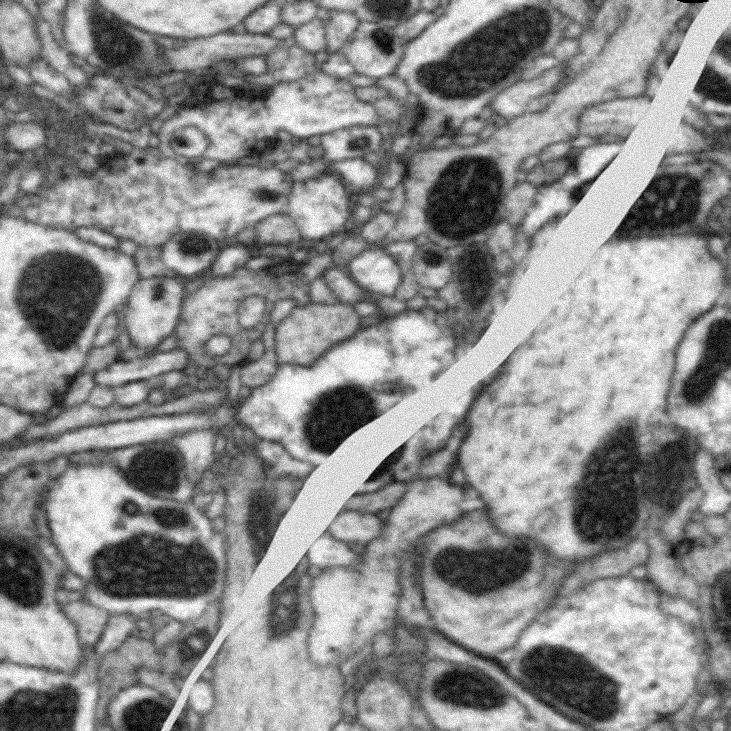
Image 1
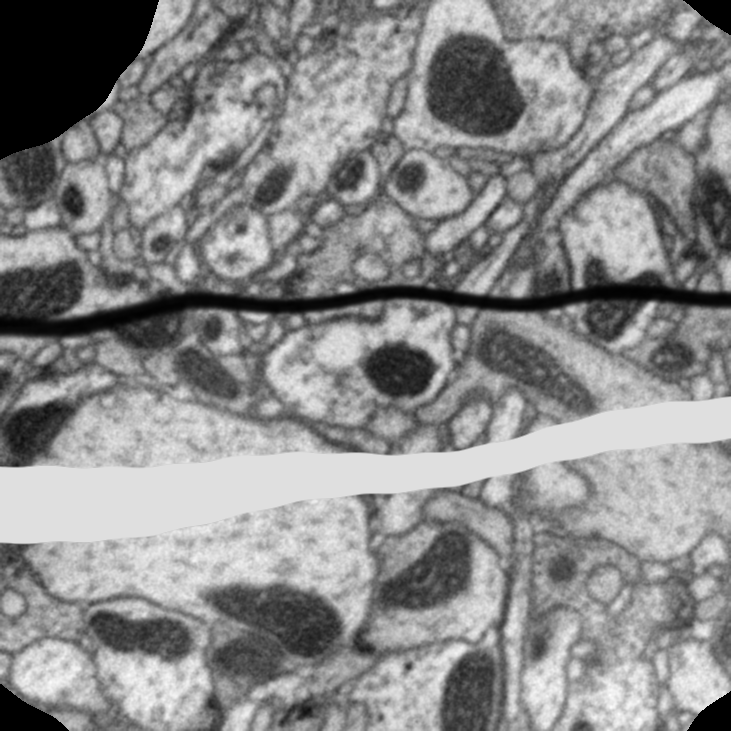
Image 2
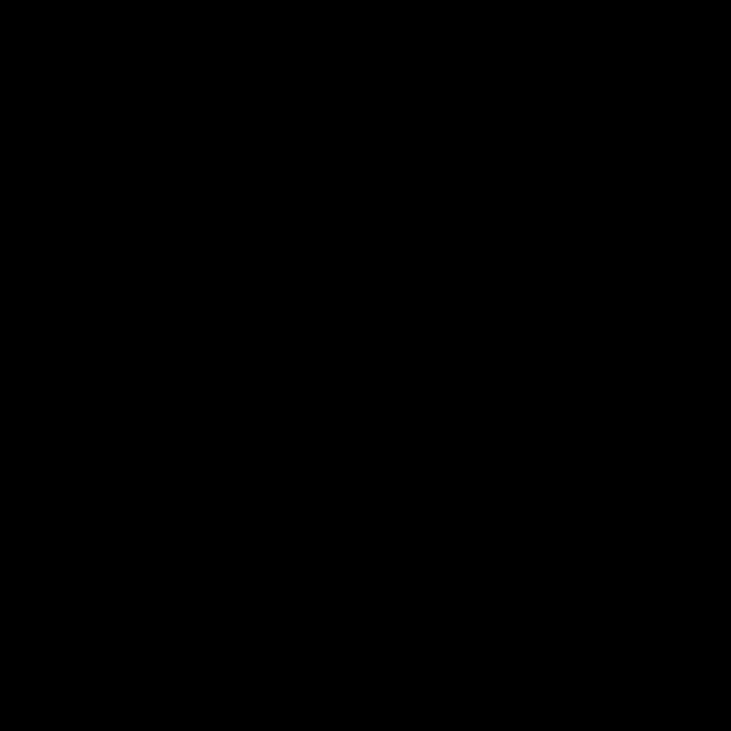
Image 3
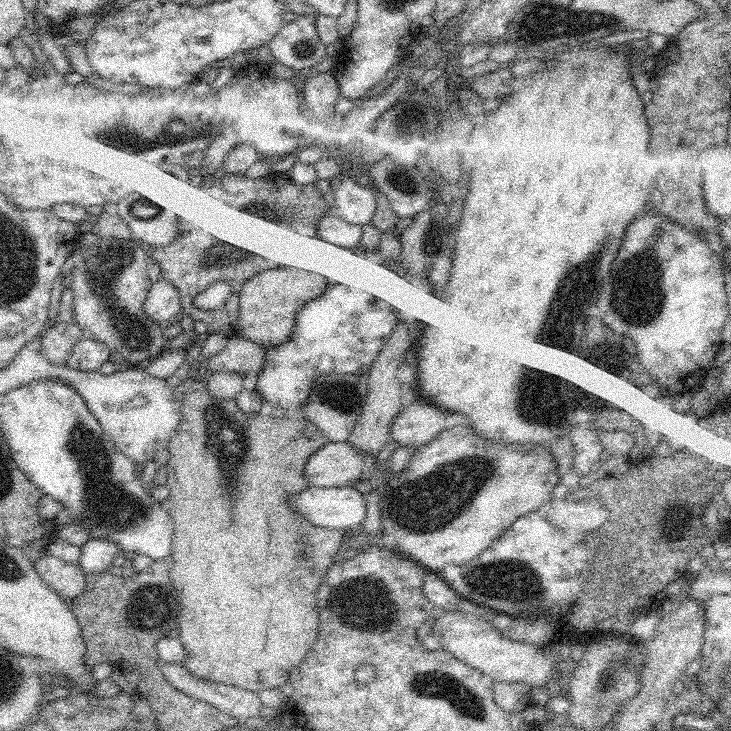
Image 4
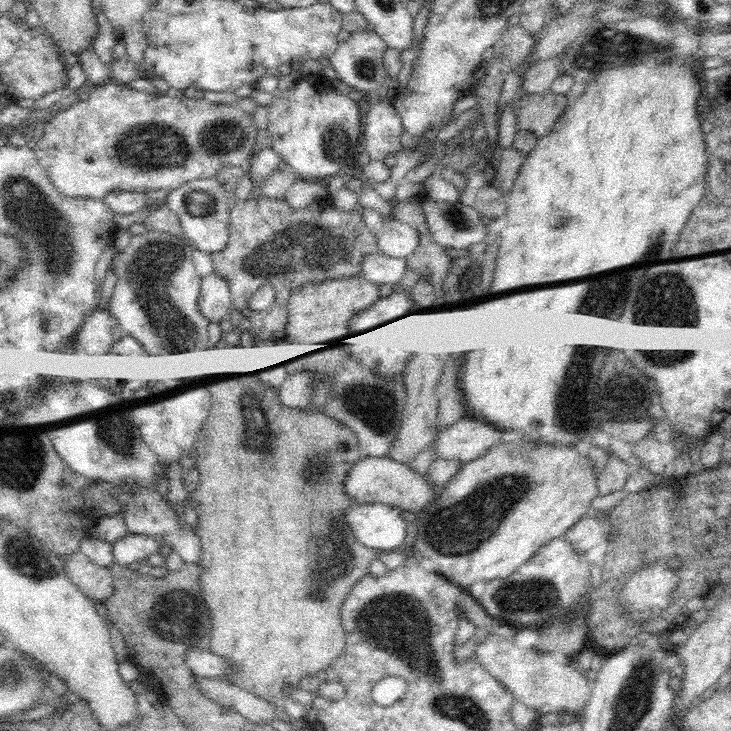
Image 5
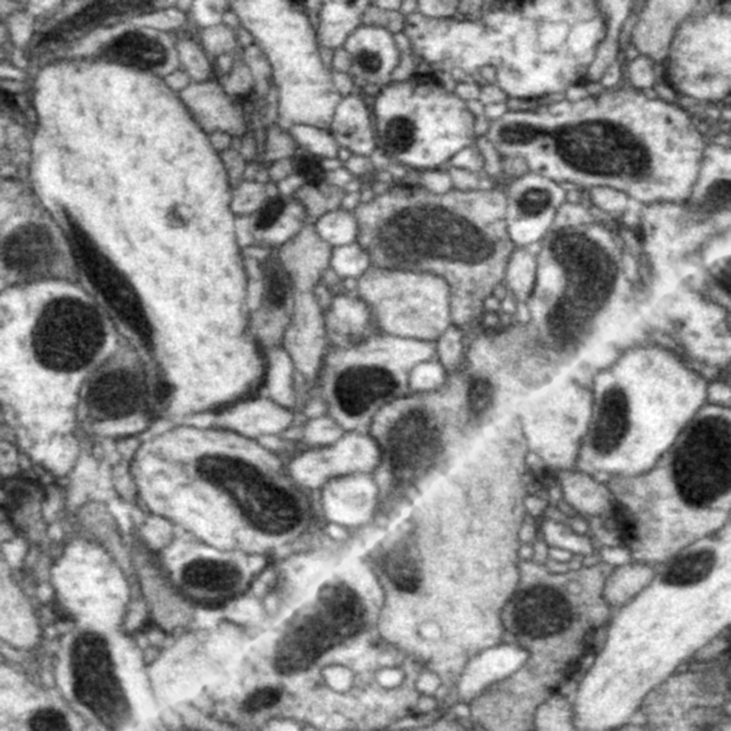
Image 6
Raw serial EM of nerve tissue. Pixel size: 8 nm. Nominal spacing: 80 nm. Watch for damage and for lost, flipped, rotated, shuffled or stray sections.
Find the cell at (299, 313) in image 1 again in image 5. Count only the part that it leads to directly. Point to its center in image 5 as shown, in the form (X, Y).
(320, 313)

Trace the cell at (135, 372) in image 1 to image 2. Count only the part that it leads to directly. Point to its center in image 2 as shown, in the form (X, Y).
(449, 236)

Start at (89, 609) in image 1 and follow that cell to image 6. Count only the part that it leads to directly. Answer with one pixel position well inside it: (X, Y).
(627, 580)

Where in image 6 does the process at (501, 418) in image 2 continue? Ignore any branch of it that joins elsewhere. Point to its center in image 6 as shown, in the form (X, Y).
(349, 499)

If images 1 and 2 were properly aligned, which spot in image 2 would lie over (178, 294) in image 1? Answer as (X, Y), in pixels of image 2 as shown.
(398, 194)

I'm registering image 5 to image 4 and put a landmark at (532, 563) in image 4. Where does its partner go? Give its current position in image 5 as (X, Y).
(559, 583)

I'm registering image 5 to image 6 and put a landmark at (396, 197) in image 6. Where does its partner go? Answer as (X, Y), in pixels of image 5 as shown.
(344, 208)

